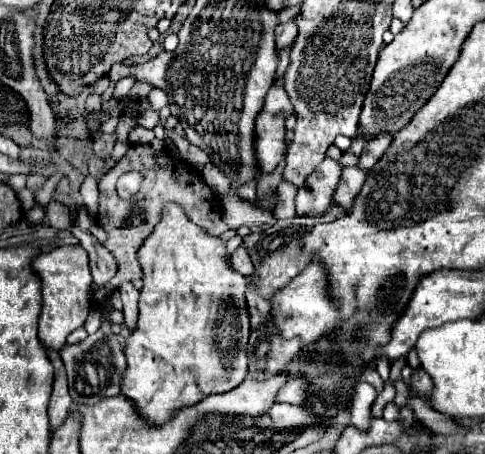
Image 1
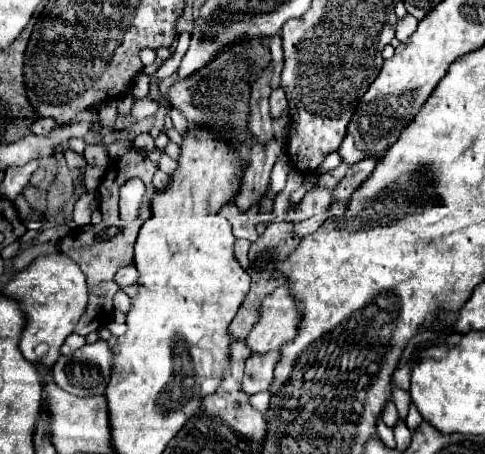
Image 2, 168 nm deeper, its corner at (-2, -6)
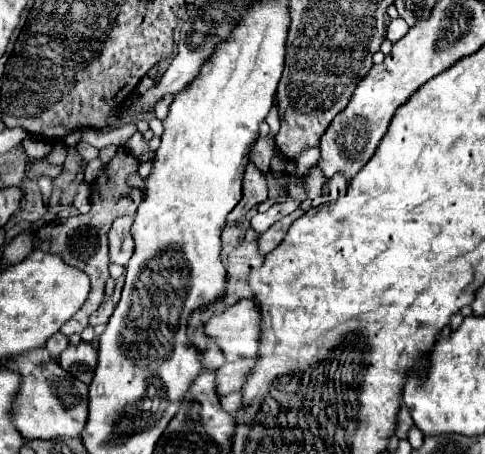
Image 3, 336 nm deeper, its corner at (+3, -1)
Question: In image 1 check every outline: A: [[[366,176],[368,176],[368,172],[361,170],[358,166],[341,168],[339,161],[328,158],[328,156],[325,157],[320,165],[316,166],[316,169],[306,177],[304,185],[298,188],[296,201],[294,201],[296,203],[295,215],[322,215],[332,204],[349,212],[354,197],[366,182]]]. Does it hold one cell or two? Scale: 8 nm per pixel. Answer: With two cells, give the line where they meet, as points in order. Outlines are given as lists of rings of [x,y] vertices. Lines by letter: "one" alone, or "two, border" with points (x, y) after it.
A: two, border (343, 168), (331, 197), (333, 203)

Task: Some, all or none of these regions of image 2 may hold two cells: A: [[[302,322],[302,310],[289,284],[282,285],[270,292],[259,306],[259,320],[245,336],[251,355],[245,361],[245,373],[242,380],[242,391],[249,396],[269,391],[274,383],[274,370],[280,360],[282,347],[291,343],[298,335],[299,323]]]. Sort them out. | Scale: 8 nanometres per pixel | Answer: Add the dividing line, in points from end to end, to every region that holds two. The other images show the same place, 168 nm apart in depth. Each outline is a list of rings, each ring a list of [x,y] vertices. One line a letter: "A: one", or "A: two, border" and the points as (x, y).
A: two, border (279, 350), (273, 349), (265, 353), (251, 354)

